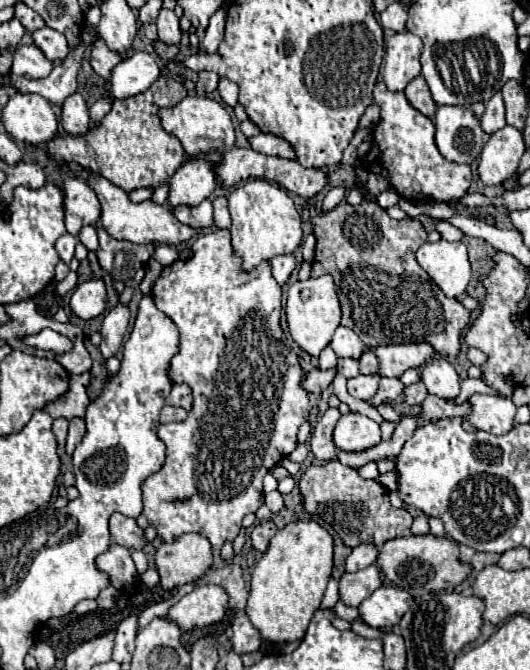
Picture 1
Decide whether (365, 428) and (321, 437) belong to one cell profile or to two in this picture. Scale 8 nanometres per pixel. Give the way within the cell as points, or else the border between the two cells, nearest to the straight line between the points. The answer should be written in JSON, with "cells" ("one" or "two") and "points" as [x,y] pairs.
{"cells":"two","points":[[340,450],[337,449],[337,446],[333,441],[332,434],[335,425],[337,424],[337,421],[339,421],[339,419],[342,417],[342,414]]}

